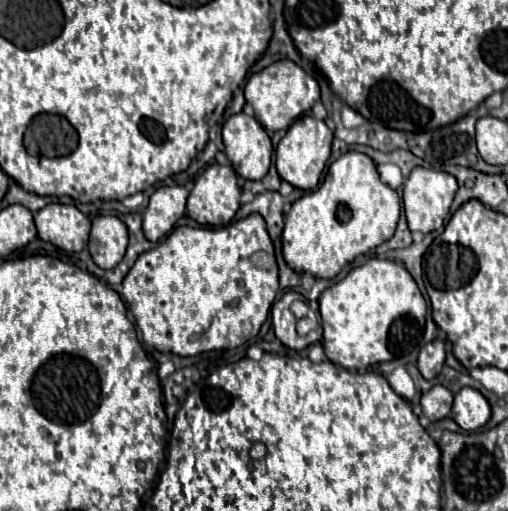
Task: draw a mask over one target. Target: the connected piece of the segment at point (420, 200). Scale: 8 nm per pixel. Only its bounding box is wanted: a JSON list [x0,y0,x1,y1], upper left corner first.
[402,167,458,233]

